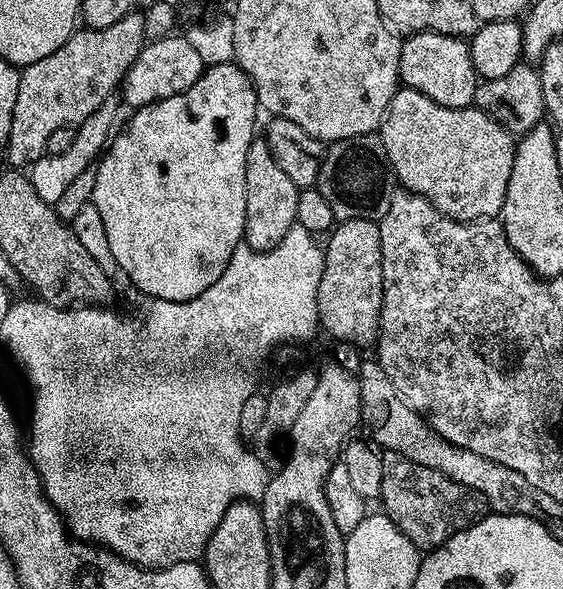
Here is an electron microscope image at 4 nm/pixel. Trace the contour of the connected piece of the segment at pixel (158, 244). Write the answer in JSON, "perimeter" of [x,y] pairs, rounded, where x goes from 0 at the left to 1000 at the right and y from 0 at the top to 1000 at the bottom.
{"perimeter":[[[412,104],[396,105],[393,110],[369,110],[341,148],[323,154],[321,160],[306,161],[281,173],[243,183],[229,202],[227,214],[208,224],[197,234],[188,258],[176,268],[169,282],[171,302],[162,346],[174,351],[174,365],[181,365],[181,380],[188,384],[188,406],[195,406],[195,426],[210,447],[213,463],[227,469],[252,496],[258,506],[281,511],[336,511],[366,487],[380,487],[401,460],[419,418],[433,407],[433,380],[437,379],[437,256],[444,256],[444,243],[451,238],[448,226],[455,219],[455,192],[458,173],[448,138],[426,119],[426,112]]]}

